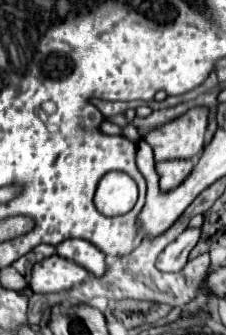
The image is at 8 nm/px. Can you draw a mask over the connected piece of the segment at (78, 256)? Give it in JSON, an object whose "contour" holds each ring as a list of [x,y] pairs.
{"contour":[[[67,239],[67,241],[57,245],[57,255],[79,263],[87,271],[91,271],[93,275],[105,273],[105,255],[95,245],[91,245],[89,241]]]}

